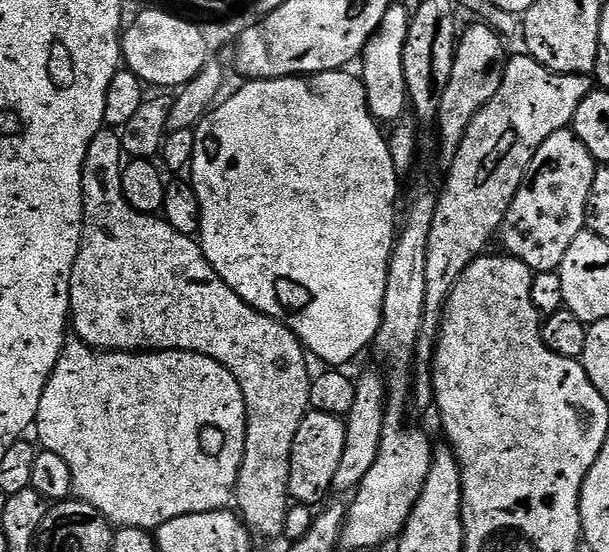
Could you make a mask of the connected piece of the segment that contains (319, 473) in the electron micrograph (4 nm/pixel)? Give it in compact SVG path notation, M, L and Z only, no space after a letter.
M311 410L303 417L301 428L297 428L297 436L293 440L293 452L289 464L287 492L292 503L315 508L324 501L322 498L327 493L332 493L333 476L337 476L337 464L341 464L341 452L345 452L346 435L347 424L340 415Z

